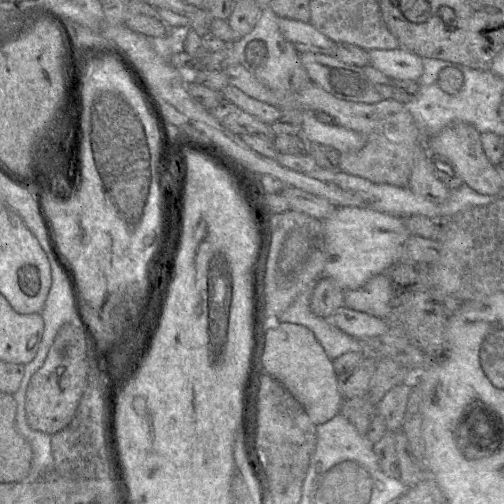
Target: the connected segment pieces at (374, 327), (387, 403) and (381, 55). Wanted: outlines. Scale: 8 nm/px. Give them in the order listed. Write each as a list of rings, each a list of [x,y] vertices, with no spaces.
[[[346,306],[334,313],[334,325],[358,340],[380,336],[389,329],[384,319],[352,310]]]
[[[404,382],[396,385],[377,405],[378,414],[384,418],[388,431],[402,431],[411,390],[412,388]]]
[[[402,47],[394,50],[369,50],[370,65],[391,80],[418,81],[423,73],[422,57]]]

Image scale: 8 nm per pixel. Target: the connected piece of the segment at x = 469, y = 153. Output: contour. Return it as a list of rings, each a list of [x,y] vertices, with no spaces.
[[[455,122],[428,140],[428,151],[448,158],[457,167],[463,182],[482,195],[494,195],[503,189],[494,165],[488,160],[482,147],[481,134],[470,124]]]

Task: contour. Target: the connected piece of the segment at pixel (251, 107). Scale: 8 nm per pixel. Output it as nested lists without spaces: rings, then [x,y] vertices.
[[[228,85],[222,94],[225,99],[263,123],[270,125],[283,115],[281,108],[256,100],[235,86]]]

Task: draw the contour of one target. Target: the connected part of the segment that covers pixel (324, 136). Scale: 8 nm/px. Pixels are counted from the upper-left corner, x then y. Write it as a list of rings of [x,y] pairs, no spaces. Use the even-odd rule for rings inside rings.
[[[303,111],[301,135],[307,141],[330,146],[340,153],[355,152],[365,146],[366,138],[363,134],[338,125],[322,124],[318,120],[316,120],[314,114],[314,111]]]

